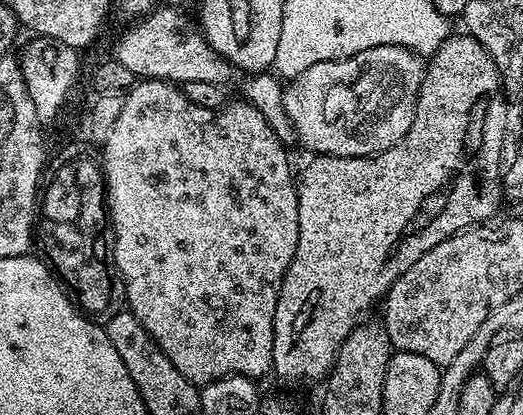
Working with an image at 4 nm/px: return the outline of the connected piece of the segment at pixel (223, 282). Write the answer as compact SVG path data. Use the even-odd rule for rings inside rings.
M140 80L140 81L137 81L137 82L136 82L136 83L135 83L135 85L133 85L133 87L132 87L132 89L131 89L131 90L129 90L129 91L127 91L127 93L125 93L125 94L124 94L124 103L123 103L123 104L122 104L122 113L120 113L120 115L118 115L118 120L114 120L114 128L110 128L110 136L109 136L109 137L108 137L108 139L106 139L106 141L104 141L104 143L102 143L102 150L104 150L104 162L103 162L103 158L102 158L102 169L103 169L103 171L104 171L104 177L105 177L105 179L106 179L106 205L107 205L107 207L108 207L108 216L109 216L109 219L110 219L110 225L111 225L111 227L112 227L112 236L113 236L113 239L114 239L114 241L113 241L113 244L112 244L112 254L113 254L113 256L114 256L114 257L116 257L116 273L117 273L117 274L119 274L119 275L120 275L120 278L121 278L121 280L122 280L122 281L123 281L123 282L124 282L124 297L125 297L125 299L126 299L126 306L127 306L127 309L129 309L129 310L131 310L131 311L132 311L132 314L133 314L133 315L134 315L134 316L138 316L138 320L139 320L139 321L140 321L140 323L141 323L141 324L143 324L143 325L144 325L144 327L145 327L145 328L146 328L146 332L150 332L150 336L151 336L151 337L152 337L152 338L153 338L153 339L154 339L154 340L155 340L155 341L156 341L156 345L157 345L157 346L159 346L159 347L160 347L160 350L161 350L161 351L162 351L162 352L163 352L163 354L164 354L164 355L165 355L165 356L166 356L166 357L167 357L167 358L168 358L168 359L169 359L169 360L170 360L170 364L174 364L174 368L178 368L178 372L182 372L182 376L186 376L186 380L190 380L190 381L191 381L191 382L194 382L194 383L196 383L196 385L197 385L197 387L200 387L200 388L202 388L202 387L203 387L203 386L205 386L205 384L206 384L206 383L208 383L208 382L213 382L213 380L214 380L214 379L216 379L216 378L224 378L224 377L225 377L225 376L226 376L226 375L227 375L227 374L241 374L241 376L242 376L242 377L243 377L243 378L250 378L250 379L253 379L253 380L260 380L260 377L262 377L262 376L263 376L263 374L264 374L264 373L266 373L266 372L267 372L267 373L269 373L269 371L271 371L271 370L272 370L272 353L273 353L273 352L274 352L274 308L275 308L275 307L276 307L276 301L277 301L277 300L278 300L278 296L279 296L279 295L280 295L280 285L281 285L281 284L282 284L282 280L283 280L283 279L284 279L284 277L285 277L285 276L286 276L286 272L287 272L287 271L288 271L288 269L289 269L289 268L290 268L290 260L291 260L291 259L292 259L292 257L293 257L293 256L294 256L294 252L295 252L295 251L296 251L296 249L297 249L297 248L298 248L298 196L297 196L297 195L296 195L296 184L297 184L297 179L296 179L296 178L295 178L295 177L294 177L294 170L293 170L293 174L292 174L292 166L291 166L291 164L290 164L290 163L288 163L288 154L287 154L287 152L286 152L286 151L284 151L284 150L287 150L287 149L286 149L286 146L285 146L285 143L283 143L283 142L280 142L280 141L279 141L279 140L278 140L278 136L276 136L276 135L275 135L275 134L274 134L274 128L270 128L270 124L269 124L269 123L268 123L268 121L267 121L267 120L266 120L266 116L262 116L262 112L261 112L261 111L260 111L260 110L259 110L259 109L258 109L258 108L254 108L254 107L253 107L253 106L249 106L249 105L247 105L247 104L239 104L239 105L240 105L240 106L231 106L231 104L228 104L228 105L225 105L225 106L224 106L224 107L223 107L223 108L221 108L221 109L219 109L219 110L211 110L211 109L210 109L210 108L202 108L202 107L201 107L201 106L199 106L199 105L198 105L198 104L190 104L190 100L186 100L186 96L185 96L185 95L184 95L184 92L183 92L183 89L180 89L180 88L177 88L177 87L176 87L176 86L175 86L175 85L173 85L173 83L171 83L171 82L158 82L158 81L155 81L155 80Z

